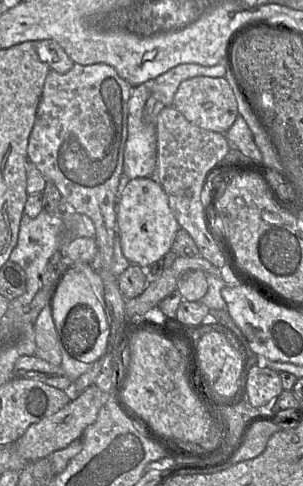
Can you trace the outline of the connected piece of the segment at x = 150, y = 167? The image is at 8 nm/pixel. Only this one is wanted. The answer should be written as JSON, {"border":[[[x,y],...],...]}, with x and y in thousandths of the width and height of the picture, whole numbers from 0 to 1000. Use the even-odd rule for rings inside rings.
{"border":[[[475,173],[436,179],[406,344],[406,358],[429,370],[502,366],[518,372],[515,259],[472,249],[472,224],[495,198],[498,187]]]}

